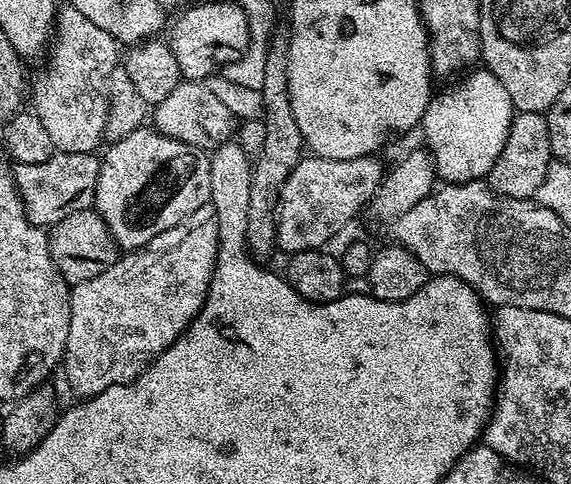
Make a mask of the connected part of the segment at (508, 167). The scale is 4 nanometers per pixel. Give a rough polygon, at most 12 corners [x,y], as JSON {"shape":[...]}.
{"shape":[[518,112],[487,184],[536,198],[555,160],[545,113]]}

